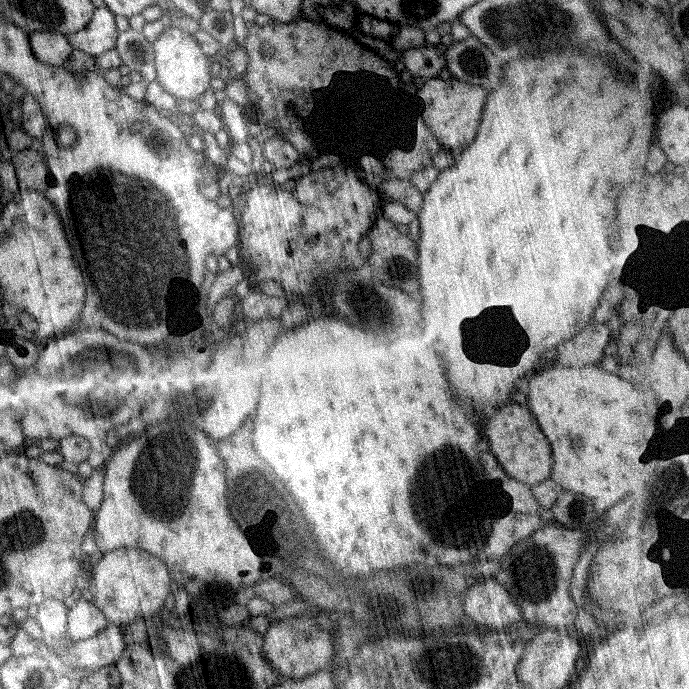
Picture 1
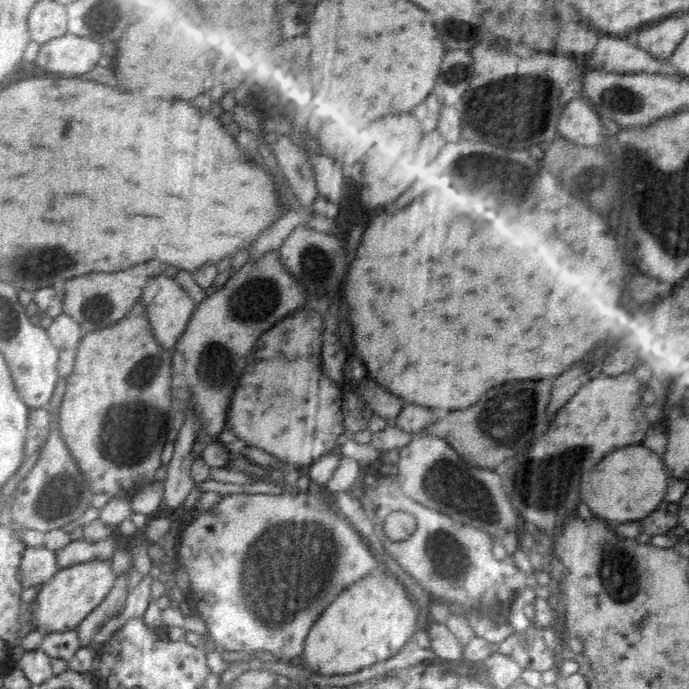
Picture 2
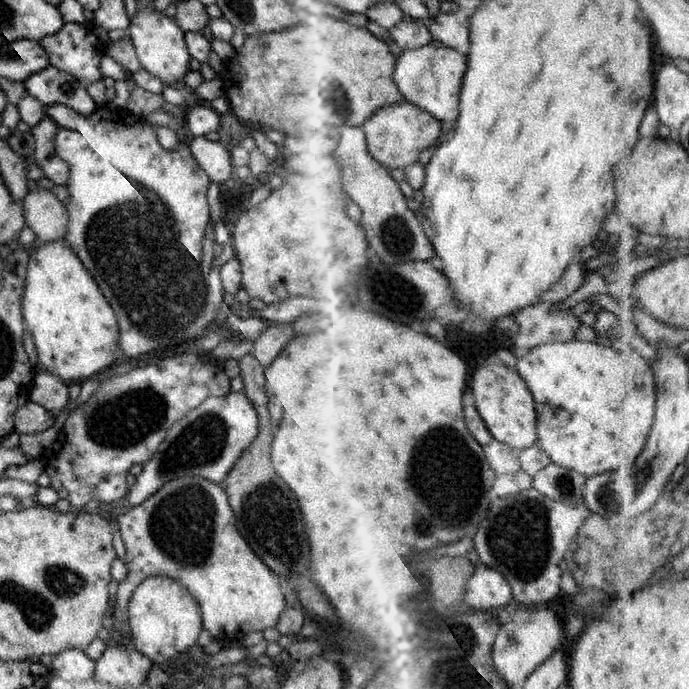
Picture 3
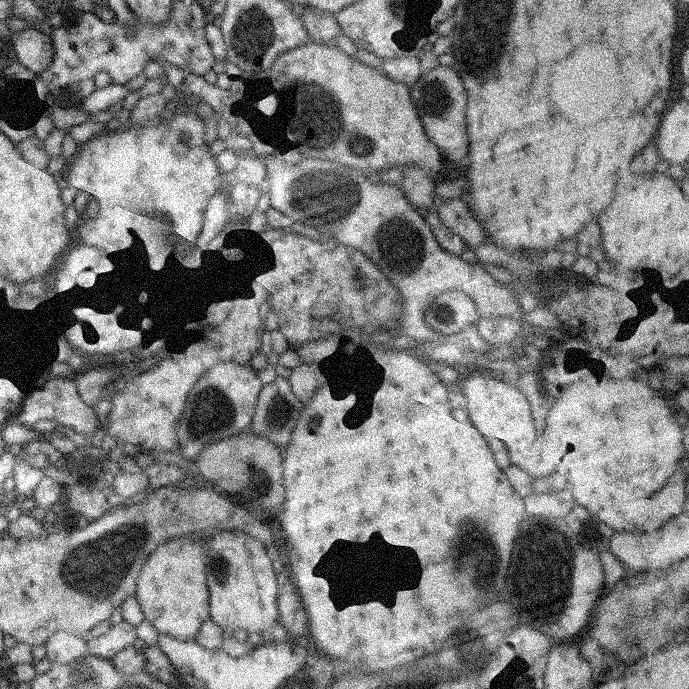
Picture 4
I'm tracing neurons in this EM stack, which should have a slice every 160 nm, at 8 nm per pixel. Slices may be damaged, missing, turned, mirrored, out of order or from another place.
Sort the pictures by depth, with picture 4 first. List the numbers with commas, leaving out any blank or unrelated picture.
4, 2, 3, 1

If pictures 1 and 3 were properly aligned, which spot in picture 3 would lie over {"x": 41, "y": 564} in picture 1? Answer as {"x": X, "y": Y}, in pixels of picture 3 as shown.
{"x": 59, "y": 608}

